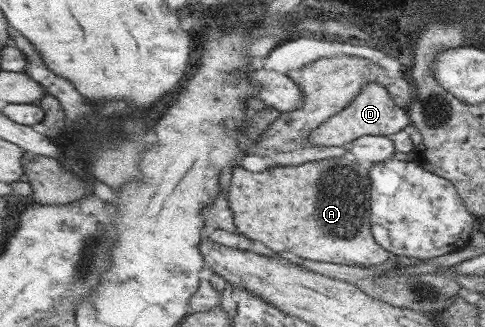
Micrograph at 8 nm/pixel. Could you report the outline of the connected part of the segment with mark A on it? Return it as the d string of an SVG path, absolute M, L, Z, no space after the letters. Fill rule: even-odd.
M328 158L295 166L269 167L263 172L247 172L240 166L232 169L227 194L229 208L233 211L236 232L263 242L274 253L293 252L299 258L317 262L333 262L347 266L377 266L391 256L377 244L370 231L370 178L368 169L351 158Z

